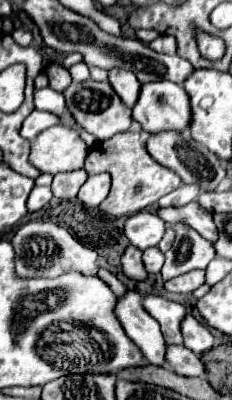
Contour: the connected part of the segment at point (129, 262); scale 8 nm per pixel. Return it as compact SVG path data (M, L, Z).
M128 245L124 255L122 255L122 271L126 277L134 279L134 281L140 281L140 279L146 279L146 269L144 269L144 263L142 263L142 251L134 245Z

